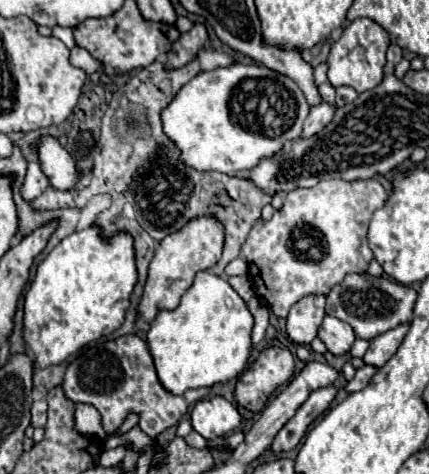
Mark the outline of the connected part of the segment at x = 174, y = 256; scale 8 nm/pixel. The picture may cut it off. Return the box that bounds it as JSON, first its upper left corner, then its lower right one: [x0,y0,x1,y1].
[138,215,224,321]

